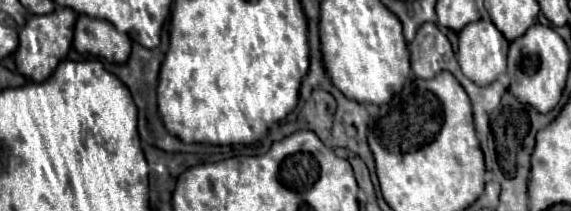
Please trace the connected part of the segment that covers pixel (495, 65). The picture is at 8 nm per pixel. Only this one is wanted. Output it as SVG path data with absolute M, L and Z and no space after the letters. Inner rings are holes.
M478 20L458 34L458 64L478 86L492 84L506 72L508 42L490 20Z

